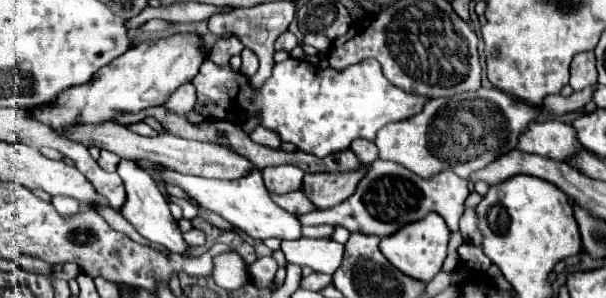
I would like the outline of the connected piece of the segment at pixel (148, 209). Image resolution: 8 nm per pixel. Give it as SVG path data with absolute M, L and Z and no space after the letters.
M120 160L118 162L118 174L124 182L124 188L126 188L126 202L124 206L120 208L122 216L136 228L136 232L140 236L144 236L146 240L150 242L156 242L156 244L162 244L164 248L168 248L170 252L176 252L176 254L184 254L186 250L186 242L182 240L182 232L178 228L176 222L172 222L172 214L168 210L168 202L166 198L162 196L158 184L154 182L154 178L138 164L138 162L132 162L132 160Z

